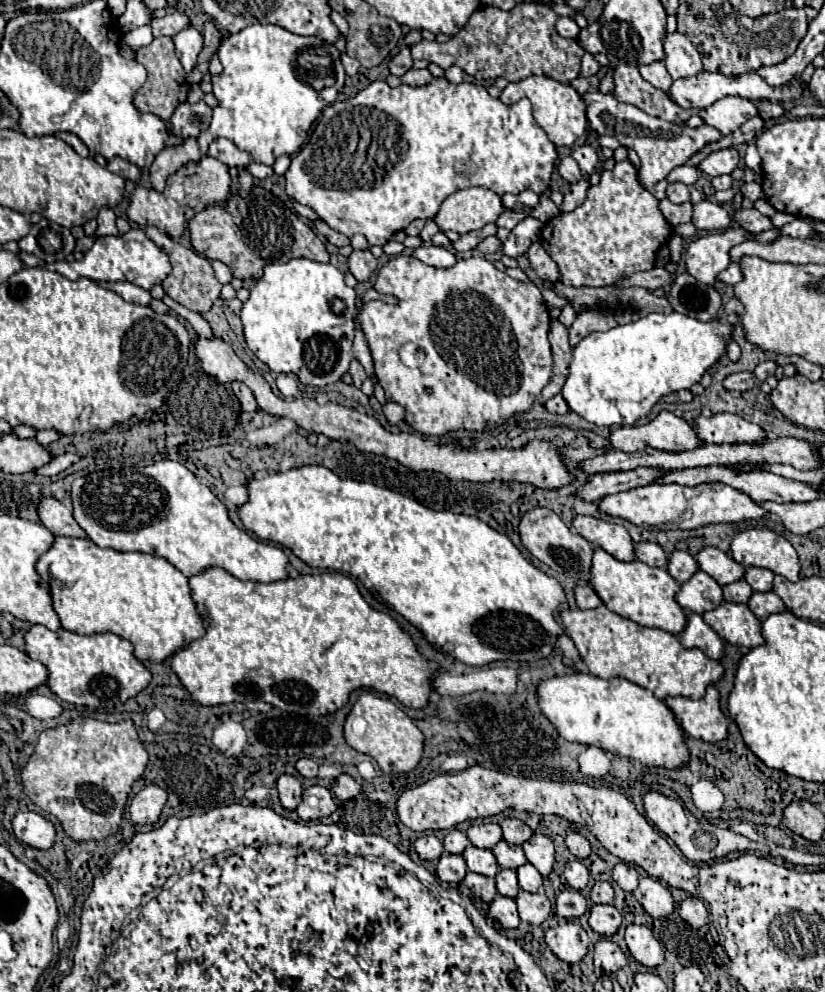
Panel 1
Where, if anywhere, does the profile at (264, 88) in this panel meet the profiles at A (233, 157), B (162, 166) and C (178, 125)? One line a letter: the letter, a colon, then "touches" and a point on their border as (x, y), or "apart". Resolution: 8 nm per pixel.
A: touches (232, 144)
B: touches (198, 146)
C: touches (209, 125)

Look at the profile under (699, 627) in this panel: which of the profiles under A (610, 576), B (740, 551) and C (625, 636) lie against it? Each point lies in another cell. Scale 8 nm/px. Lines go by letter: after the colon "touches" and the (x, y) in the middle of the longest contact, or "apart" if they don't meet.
A: touches (685, 624)
B: apart
C: touches (696, 648)

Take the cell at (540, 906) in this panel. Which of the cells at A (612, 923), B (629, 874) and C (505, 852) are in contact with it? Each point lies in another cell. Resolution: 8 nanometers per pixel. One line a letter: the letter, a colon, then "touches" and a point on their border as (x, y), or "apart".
A: apart
B: apart
C: apart

